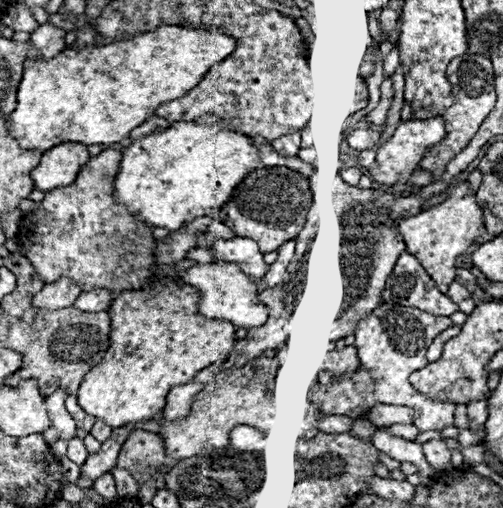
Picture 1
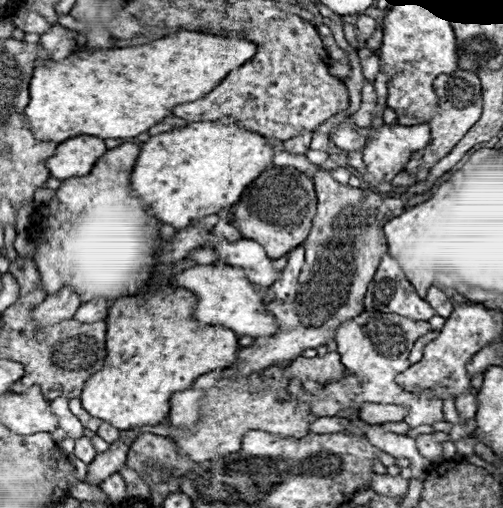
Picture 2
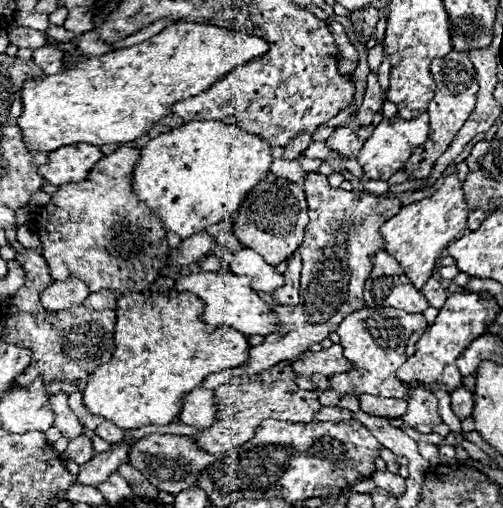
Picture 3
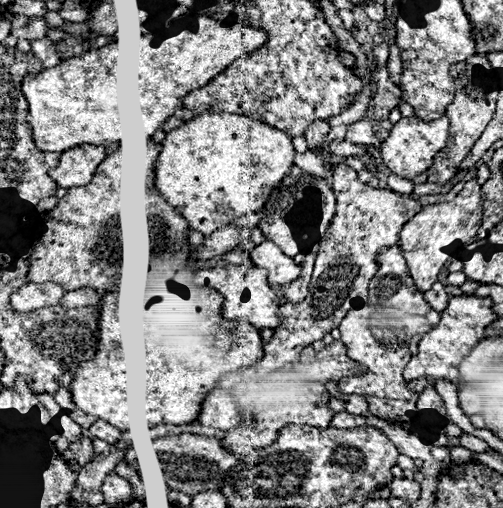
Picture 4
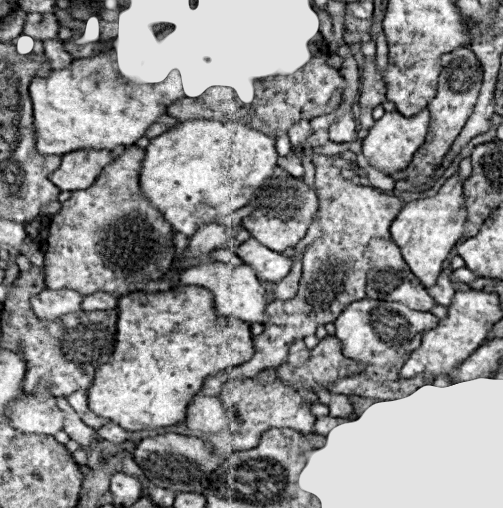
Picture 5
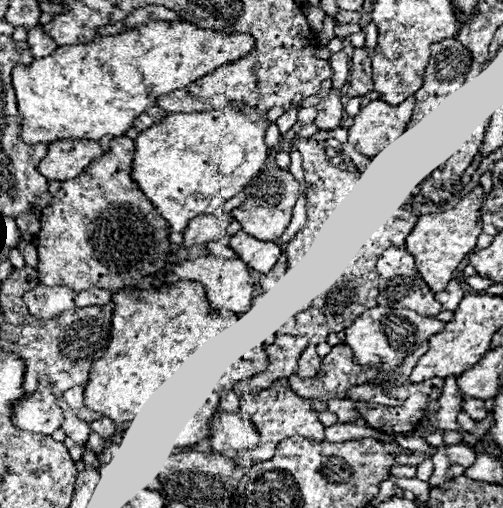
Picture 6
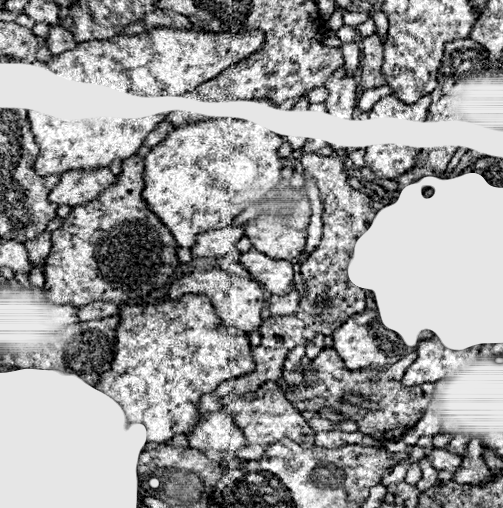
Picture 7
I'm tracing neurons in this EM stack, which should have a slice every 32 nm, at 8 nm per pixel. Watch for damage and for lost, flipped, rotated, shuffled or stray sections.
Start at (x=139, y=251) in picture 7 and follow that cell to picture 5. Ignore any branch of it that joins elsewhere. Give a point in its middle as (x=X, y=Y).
(x=110, y=239)

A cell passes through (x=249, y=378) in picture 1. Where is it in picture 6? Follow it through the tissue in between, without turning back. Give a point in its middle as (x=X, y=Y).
(x=277, y=413)

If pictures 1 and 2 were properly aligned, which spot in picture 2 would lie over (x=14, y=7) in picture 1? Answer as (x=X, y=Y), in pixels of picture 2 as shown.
(x=24, y=8)

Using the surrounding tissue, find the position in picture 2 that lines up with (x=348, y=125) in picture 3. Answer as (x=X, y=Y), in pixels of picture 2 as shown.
(x=347, y=124)

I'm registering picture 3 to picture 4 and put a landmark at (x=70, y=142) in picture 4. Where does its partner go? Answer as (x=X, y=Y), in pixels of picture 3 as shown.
(x=62, y=142)

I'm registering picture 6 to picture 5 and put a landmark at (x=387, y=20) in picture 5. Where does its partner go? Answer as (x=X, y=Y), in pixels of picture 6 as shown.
(x=377, y=12)

